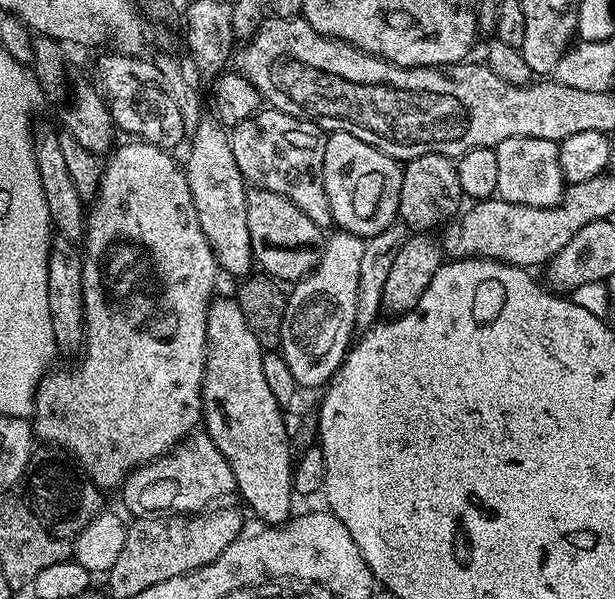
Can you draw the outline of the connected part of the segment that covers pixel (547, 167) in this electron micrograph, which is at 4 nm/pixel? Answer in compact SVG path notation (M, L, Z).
M506 138L495 147L498 158L498 196L522 206L552 208L562 204L566 181L560 165L560 145L546 138Z

